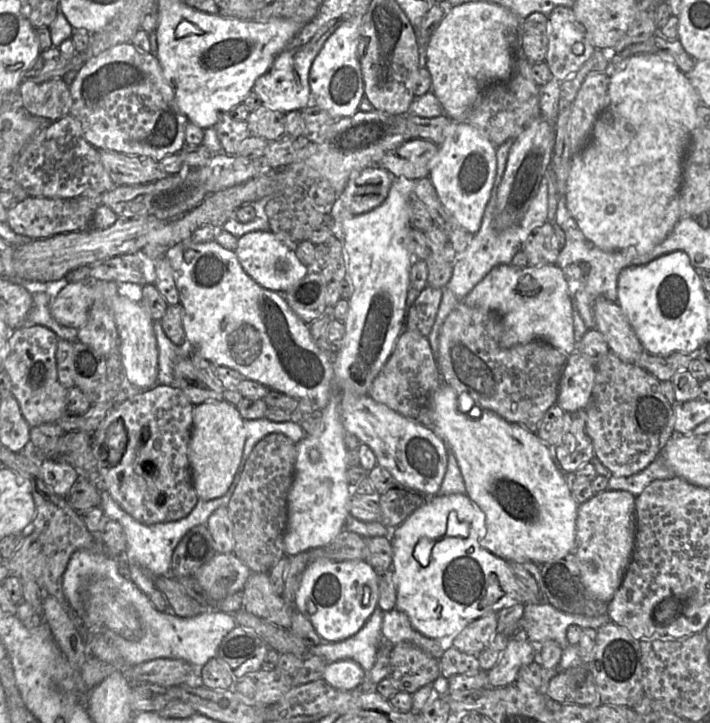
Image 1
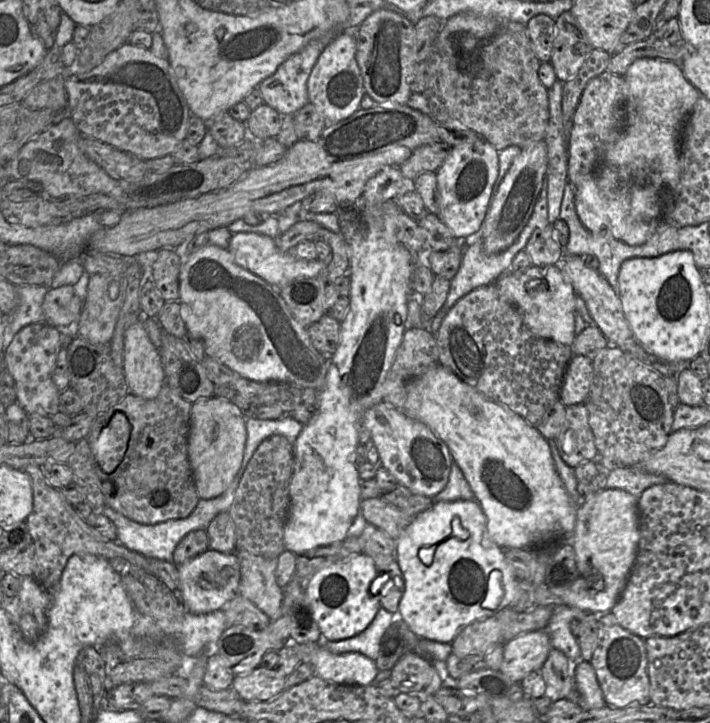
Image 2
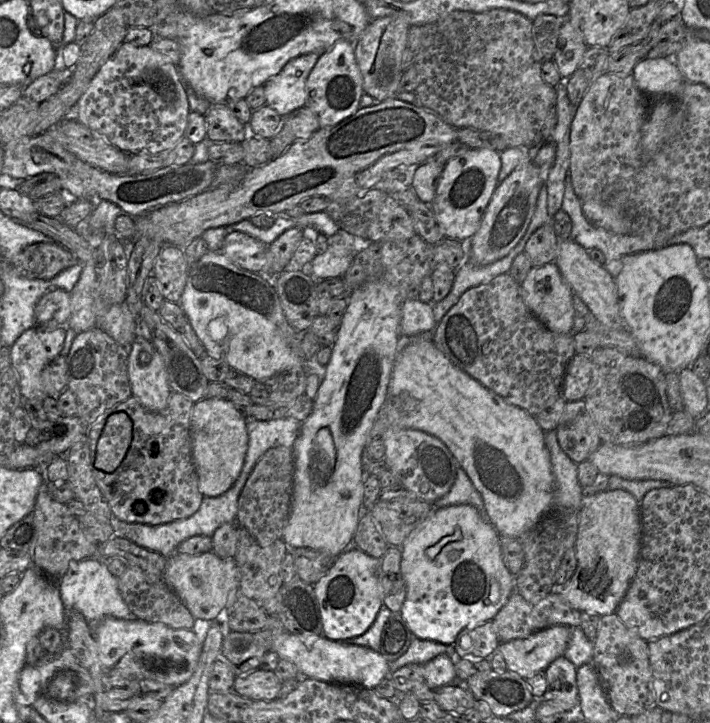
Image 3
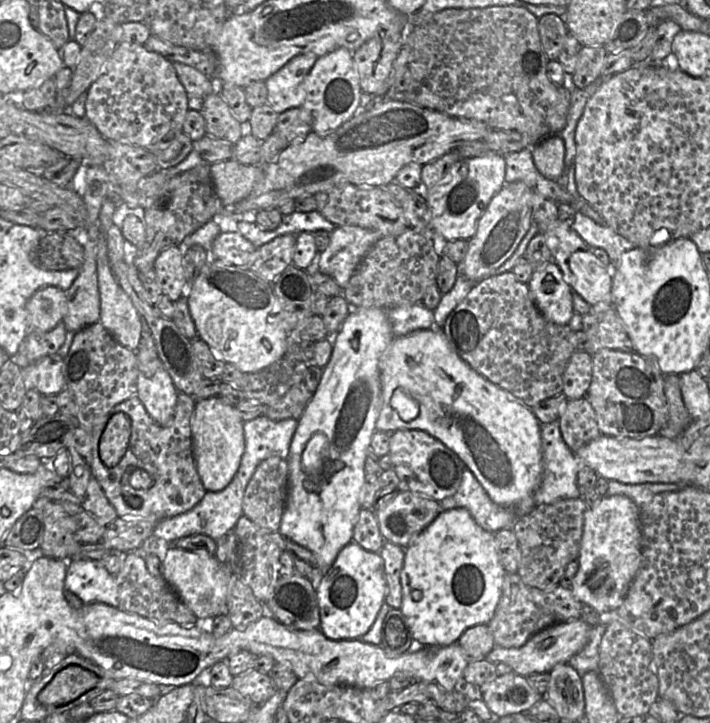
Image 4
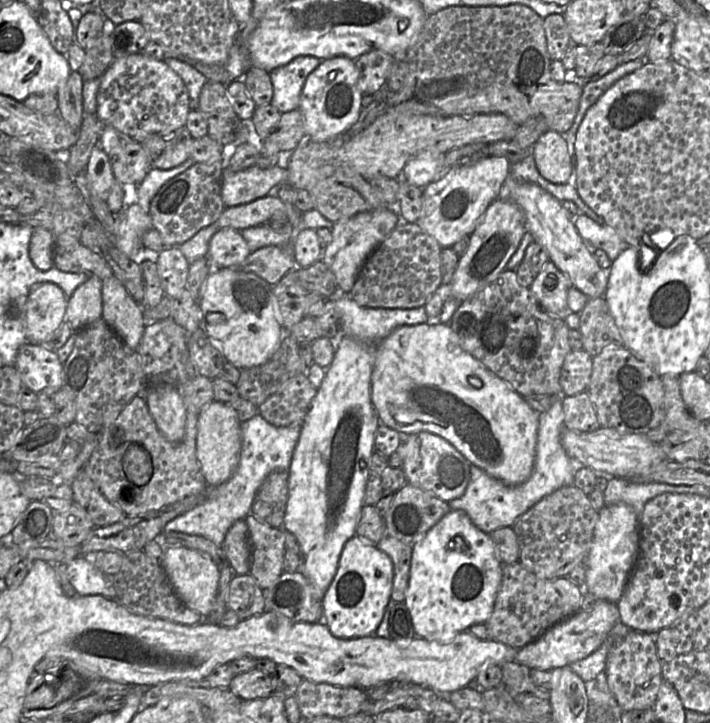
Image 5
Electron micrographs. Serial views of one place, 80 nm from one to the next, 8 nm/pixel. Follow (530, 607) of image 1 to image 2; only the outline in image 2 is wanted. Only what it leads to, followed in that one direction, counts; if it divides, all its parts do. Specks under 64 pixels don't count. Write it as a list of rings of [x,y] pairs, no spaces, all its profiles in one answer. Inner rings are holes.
[[[572,606],[553,607],[552,616],[544,630],[550,637],[552,647],[562,651],[570,660],[581,660],[578,638],[572,634],[570,623],[573,620],[582,620],[589,614],[595,615]]]

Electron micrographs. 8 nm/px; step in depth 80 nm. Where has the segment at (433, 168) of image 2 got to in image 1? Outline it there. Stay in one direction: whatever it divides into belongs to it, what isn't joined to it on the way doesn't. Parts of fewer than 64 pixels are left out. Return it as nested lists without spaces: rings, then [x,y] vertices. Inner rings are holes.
[[[410,139],[386,153],[379,166],[395,178],[419,180],[429,176],[430,162],[438,153],[438,145],[430,140]]]

